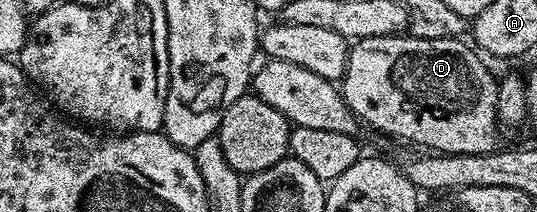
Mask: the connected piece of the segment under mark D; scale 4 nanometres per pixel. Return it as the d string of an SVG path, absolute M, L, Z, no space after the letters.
M409 34L357 41L340 81L344 102L365 127L423 144L423 149L438 154L493 152L499 147L498 80L486 69L487 61L462 43L458 38L425 40Z

